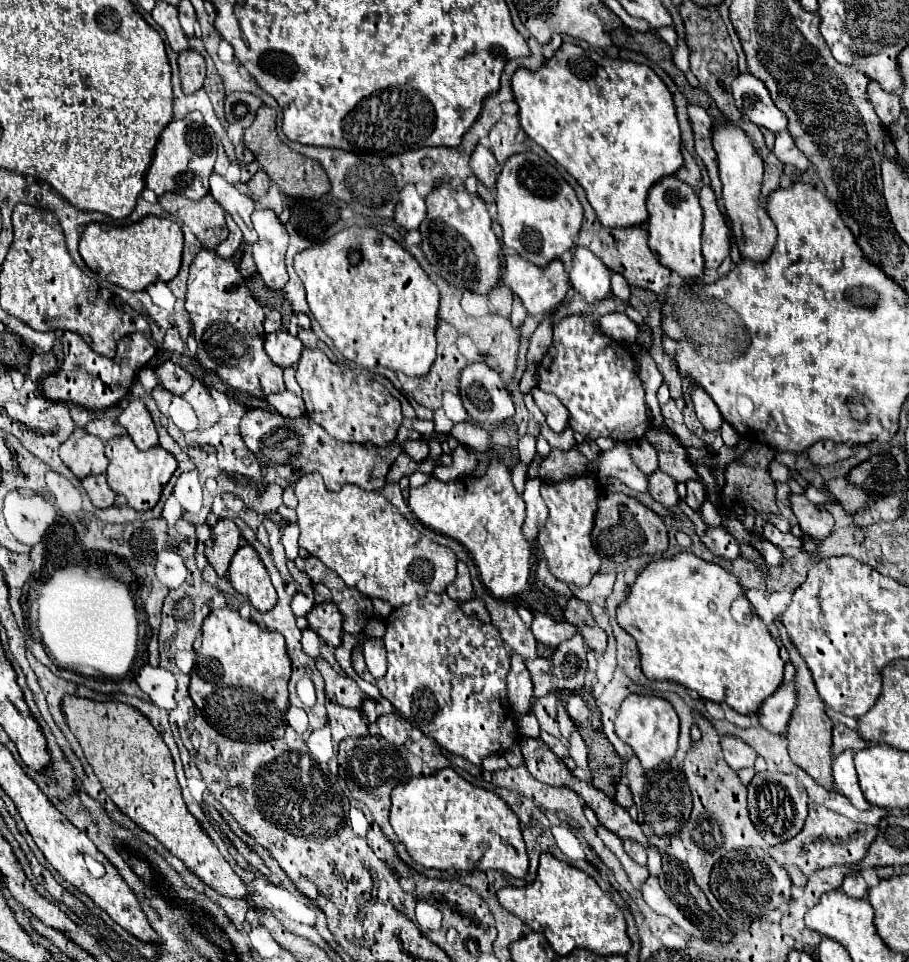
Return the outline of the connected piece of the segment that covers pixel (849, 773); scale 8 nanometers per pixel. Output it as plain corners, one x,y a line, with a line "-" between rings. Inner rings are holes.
846,750
840,756
834,758
834,766
832,766
832,776
834,776
834,788
844,794
852,806
856,806
858,810
866,810
870,804
866,802
866,798
862,796
862,790
858,786
858,778
856,778
856,770
854,770
854,762
852,762
854,752

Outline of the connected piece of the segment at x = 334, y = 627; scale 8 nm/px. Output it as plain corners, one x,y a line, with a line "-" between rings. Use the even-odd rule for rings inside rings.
316,604
306,616
308,626
330,646
340,646
342,642
342,614
336,604

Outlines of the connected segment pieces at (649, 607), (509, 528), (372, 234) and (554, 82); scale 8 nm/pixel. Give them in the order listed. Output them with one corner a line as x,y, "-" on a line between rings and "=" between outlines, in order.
678,552
670,558
652,560
630,586
628,596
616,610
616,622
636,640
640,652
640,666
650,680
672,680
688,690
698,692
702,700
726,702
740,714
754,714
758,706
774,694
784,676
784,662
778,654
778,646
768,632
768,626
760,618
752,618
748,624
740,624
730,614
734,598
744,590
736,576
728,574
718,564
706,562
690,552
=
490,462
484,476
478,480
430,480
424,486
410,488
408,506
422,524
430,526
434,532
454,538
470,552
478,566
482,584
494,598
508,600
526,590
530,574
530,550
522,536
526,510
524,500
512,486
508,466
502,462
=
352,226
296,254
294,270
304,282
310,312
342,356
364,368
384,366
406,376
422,376
430,370
436,358
438,288
402,244
374,228
=
562,44
554,56
550,60
544,62
542,68
538,70
524,70
524,66
520,66
514,76
512,76
512,92
514,92
514,100
520,106
518,118
520,118
520,128
538,144
542,146
560,166
566,168
566,172
570,176
574,176
574,180
584,188
586,198
590,202
590,206
596,210
596,216
600,218
600,224
608,226
608,228
616,228
616,226
634,226
634,224
642,224
648,218
648,210
646,210
646,196
652,184
656,184
660,178
674,174
680,166
682,166
682,154
680,154
680,128
678,128
678,120
676,120
676,108
672,102
672,94
666,88
666,84
658,78
658,74
644,64
634,64
630,60
620,60
620,58
608,58
598,54
596,50
584,50
580,46
574,44

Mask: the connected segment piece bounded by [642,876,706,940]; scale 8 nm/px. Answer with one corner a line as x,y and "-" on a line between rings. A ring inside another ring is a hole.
648,878
646,884
642,886
642,896
646,900
646,904
656,912
656,914
662,914
662,916
668,916
678,928
682,928
686,934
690,934
690,938
698,938
698,940
706,940
704,934
692,926
684,914
676,908
676,904
666,896
666,892
660,888
660,884
656,882
656,878

